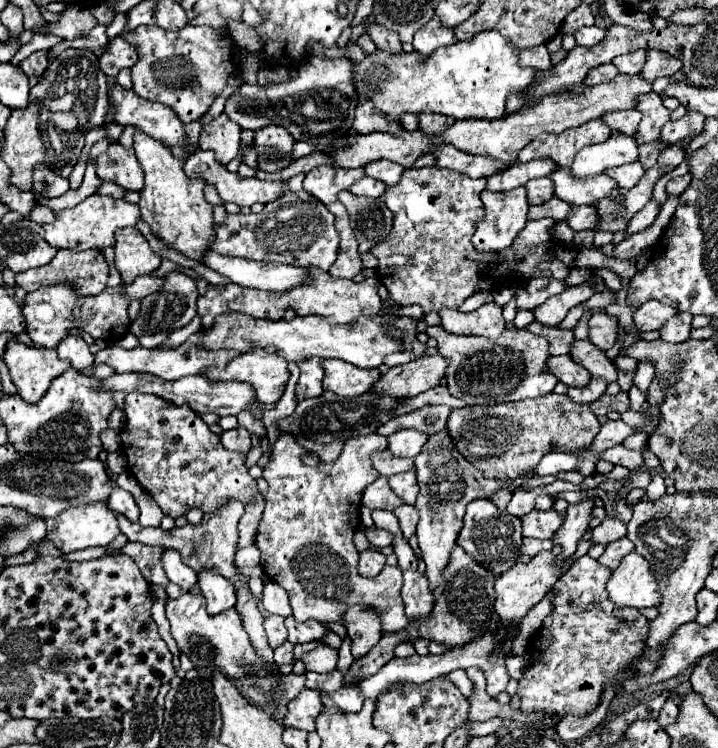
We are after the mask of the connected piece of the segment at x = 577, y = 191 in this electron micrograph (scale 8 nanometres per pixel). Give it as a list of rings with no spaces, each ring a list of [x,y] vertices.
[[[557,168],[553,174],[549,174],[549,178],[553,180],[555,194],[571,206],[595,204],[615,188],[613,180],[609,180],[607,174],[575,178],[567,168]]]

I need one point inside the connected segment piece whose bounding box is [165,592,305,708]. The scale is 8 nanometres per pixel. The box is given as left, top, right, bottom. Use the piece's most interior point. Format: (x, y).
(219, 642)

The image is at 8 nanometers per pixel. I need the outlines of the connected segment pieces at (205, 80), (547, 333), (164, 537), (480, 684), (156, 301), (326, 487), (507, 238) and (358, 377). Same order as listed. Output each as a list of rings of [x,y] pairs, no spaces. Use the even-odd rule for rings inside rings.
[[[141,26],[123,30],[119,36],[139,52],[139,60],[131,68],[133,90],[145,100],[173,108],[183,124],[199,120],[227,86],[227,78],[233,72],[233,48],[235,64],[239,62],[239,48],[233,46],[227,28],[185,26],[179,32],[165,32],[159,26]]]
[[[533,320],[527,326],[529,332],[547,338],[549,342],[549,356],[559,356],[559,354],[567,354],[571,348],[571,340],[573,340],[573,330],[559,330],[553,326],[543,326],[537,320]]]
[[[229,498],[221,508],[215,512],[209,512],[203,516],[203,520],[197,526],[183,526],[183,528],[173,528],[171,532],[165,532],[163,528],[143,528],[139,524],[131,524],[129,520],[123,520],[123,516],[117,514],[119,528],[121,532],[131,540],[131,542],[141,542],[141,544],[151,544],[151,546],[165,546],[165,548],[177,548],[179,554],[183,556],[183,562],[193,568],[195,572],[201,570],[217,570],[221,576],[229,578],[235,588],[239,586],[239,580],[235,576],[235,546],[237,546],[237,522],[243,516],[245,504],[241,500]]]
[[[469,668],[467,676],[475,682],[475,694],[469,698],[469,720],[491,720],[495,716],[499,718],[509,718],[513,722],[521,722],[521,724],[529,724],[529,722],[541,722],[545,724],[545,728],[555,728],[557,726],[557,718],[555,716],[547,716],[541,712],[523,712],[523,710],[515,710],[511,708],[511,704],[499,704],[497,700],[493,700],[487,692],[485,692],[485,676],[479,668]]]
[[[181,272],[167,274],[163,278],[163,286],[157,292],[153,292],[153,294],[149,294],[141,300],[141,310],[139,310],[137,318],[131,322],[129,332],[133,336],[137,336],[141,346],[157,348],[163,340],[167,340],[167,336],[173,330],[183,328],[185,324],[189,324],[195,318],[195,314],[197,314],[197,296],[199,296],[197,294],[197,284],[189,276],[185,276]]]
[[[283,432],[277,438],[273,458],[263,468],[263,478],[269,488],[255,546],[261,550],[265,576],[289,594],[293,618],[297,622],[319,620],[341,624],[341,616],[353,604],[377,608],[383,632],[397,632],[409,622],[401,600],[401,568],[387,566],[387,572],[381,572],[375,578],[363,578],[357,572],[357,550],[353,546],[353,534],[359,528],[363,490],[379,476],[369,464],[369,456],[385,448],[385,436],[357,436],[347,440],[337,462],[319,462],[319,466],[311,468],[301,460],[307,450],[301,448],[291,434]],[[319,584],[331,584],[331,588],[321,588]]]
[[[515,188],[515,190],[509,190],[509,192],[483,192],[481,198],[483,198],[483,204],[485,204],[483,206],[485,216],[475,226],[475,234],[473,234],[475,250],[481,252],[481,254],[507,250],[527,222],[529,204],[527,204],[527,196],[525,196],[525,188]]]
[[[321,360],[325,370],[323,388],[339,396],[359,396],[365,394],[381,376],[379,370],[361,370],[345,364],[343,360]]]

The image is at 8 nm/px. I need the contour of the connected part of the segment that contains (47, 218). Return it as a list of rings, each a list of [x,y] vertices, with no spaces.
[[[37,206],[37,208],[33,208],[29,214],[31,214],[29,220],[39,222],[39,224],[47,224],[47,222],[53,222],[53,220],[55,220],[53,210],[47,208],[47,206]]]

